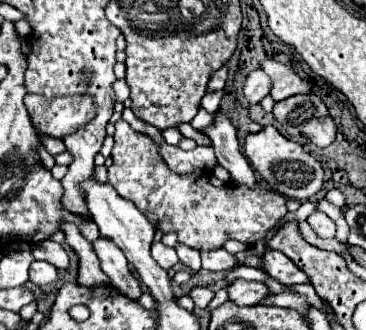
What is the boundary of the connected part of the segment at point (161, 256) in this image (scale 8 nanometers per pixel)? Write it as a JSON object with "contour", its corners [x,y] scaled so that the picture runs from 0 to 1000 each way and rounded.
{"contour":[[[443,733],[415,739],[415,782],[421,782],[448,818],[464,818],[475,800],[486,800],[486,770],[481,770],[481,758],[448,745]]]}

